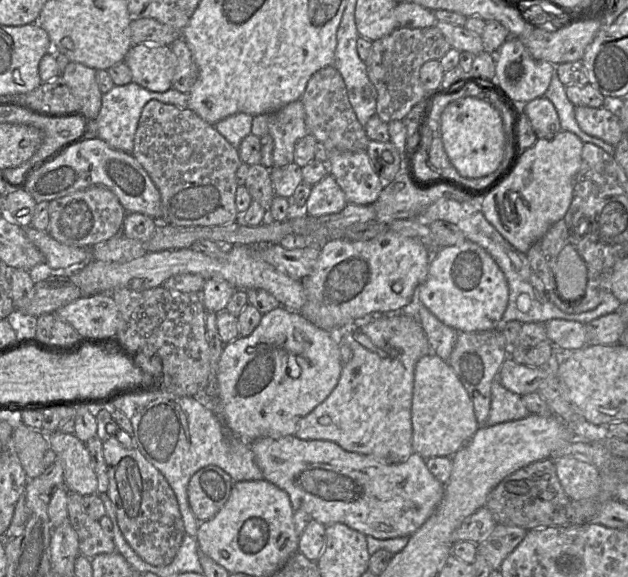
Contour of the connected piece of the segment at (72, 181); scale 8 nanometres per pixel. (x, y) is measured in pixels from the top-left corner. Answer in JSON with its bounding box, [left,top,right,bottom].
[24,138,162,221]

